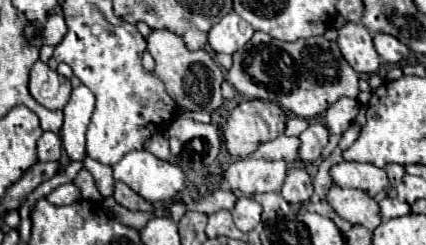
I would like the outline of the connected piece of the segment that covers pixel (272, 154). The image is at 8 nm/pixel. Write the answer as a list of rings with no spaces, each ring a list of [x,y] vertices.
[[[278,136],[274,140],[262,142],[256,152],[252,154],[252,158],[264,158],[264,160],[276,160],[276,158],[284,158],[286,162],[298,160],[296,158],[296,150],[298,150],[298,138],[294,136]]]

